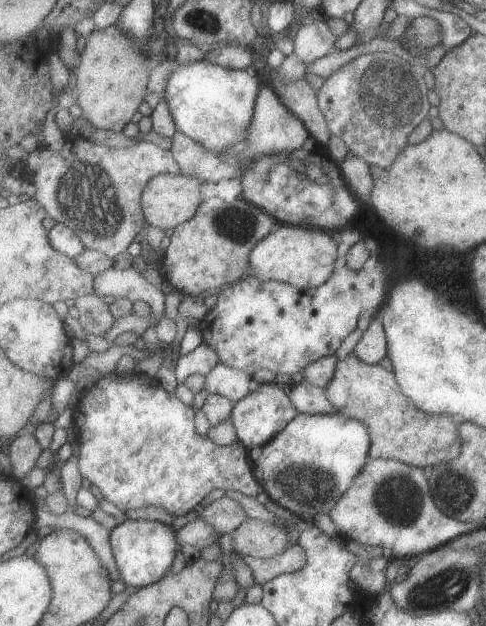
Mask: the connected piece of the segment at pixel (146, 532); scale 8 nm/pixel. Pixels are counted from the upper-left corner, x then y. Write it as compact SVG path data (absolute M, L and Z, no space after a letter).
M122 520L121 524L111 532L111 545L115 550L115 557L122 569L126 585L144 588L165 579L175 567L177 553L183 547L178 533L172 524L162 521Z

